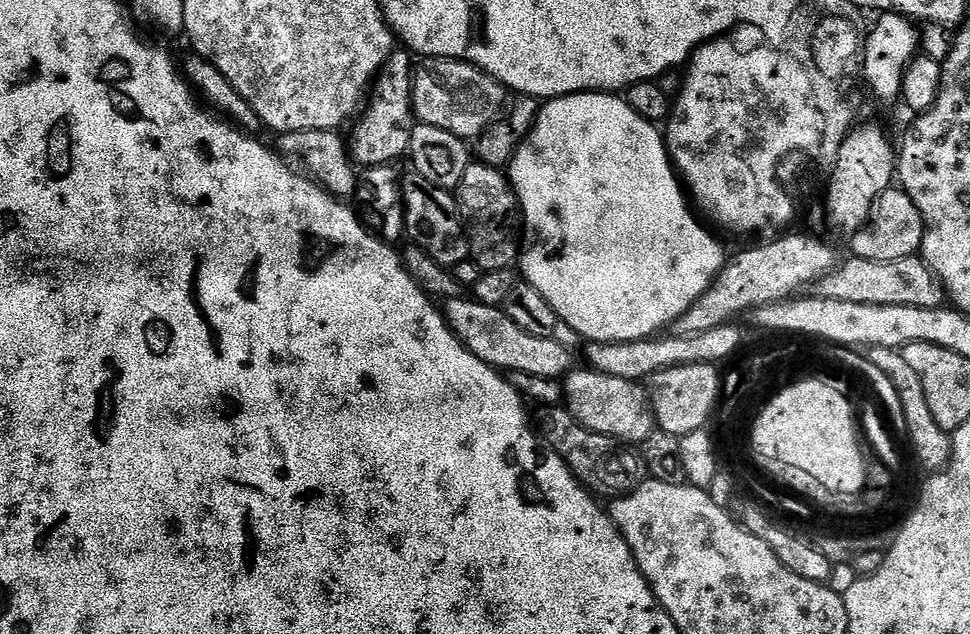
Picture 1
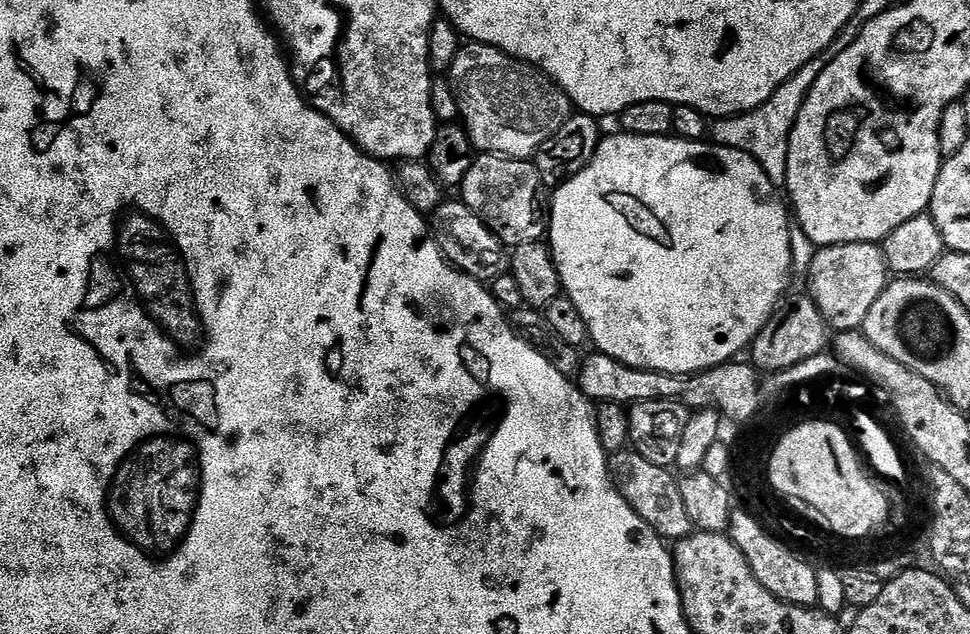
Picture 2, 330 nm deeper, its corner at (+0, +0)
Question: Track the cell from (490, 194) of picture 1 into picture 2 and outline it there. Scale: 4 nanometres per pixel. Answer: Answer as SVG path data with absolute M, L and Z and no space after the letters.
M480 154L458 186L464 204L490 226L505 246L543 241L550 232L550 204L546 192L544 196L544 180L532 163L531 159Z

